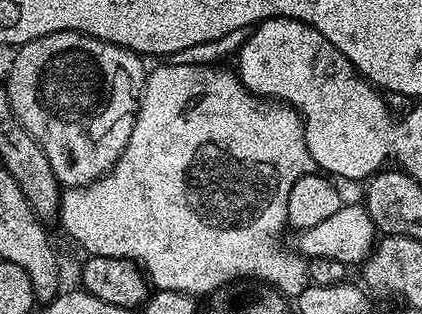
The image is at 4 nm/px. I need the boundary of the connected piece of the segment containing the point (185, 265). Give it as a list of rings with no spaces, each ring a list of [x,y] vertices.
[[[170,62],[160,64],[163,64],[160,68],[155,68],[152,72],[150,69],[146,73],[143,81],[143,95],[139,98],[139,108],[135,112],[135,125],[129,134],[129,142],[121,158],[117,158],[114,166],[92,184],[88,184],[85,188],[72,188],[60,195],[58,223],[63,223],[64,230],[84,248],[87,256],[134,260],[149,277],[150,283],[160,292],[173,290],[203,298],[218,290],[220,286],[227,286],[244,278],[254,278],[256,281],[270,284],[272,288],[282,292],[288,298],[298,298],[301,290],[305,290],[309,283],[307,265],[304,259],[294,251],[283,252],[279,246],[279,235],[282,234],[283,228],[288,227],[287,207],[289,206],[289,190],[293,190],[293,182],[308,175],[313,168],[303,133],[303,117],[289,104],[248,92],[247,87],[239,81],[238,75],[234,71],[226,72],[223,66]]]

